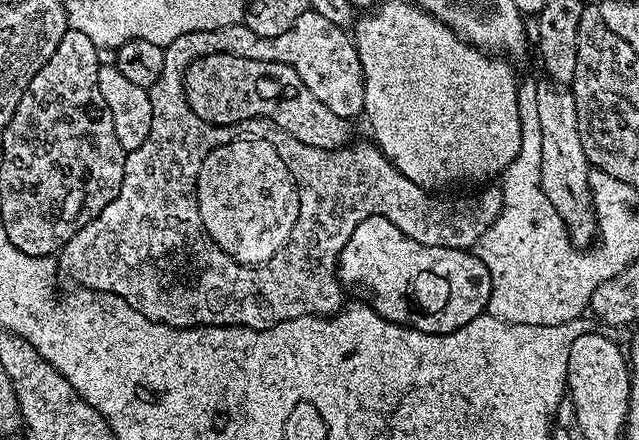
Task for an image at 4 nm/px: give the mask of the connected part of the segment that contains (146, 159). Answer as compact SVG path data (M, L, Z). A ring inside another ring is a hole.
M174 39L174 43L164 46L162 75L158 75L158 83L148 90L150 108L154 110L150 135L146 135L146 143L142 143L142 147L125 156L122 187L108 208L99 214L96 226L94 221L83 234L84 241L76 239L71 242L72 277L77 286L95 289L97 293L127 297L139 303L143 316L162 325L173 325L175 329L194 329L197 325L245 325L247 329L267 329L280 321L330 317L340 312L346 294L336 276L336 265L340 261L342 247L346 247L354 227L358 227L362 219L385 217L398 227L398 231L410 235L410 239L418 243L468 251L500 214L504 206L504 190L499 184L484 187L489 189L482 190L480 197L456 197L453 201L432 197L436 195L406 179L406 175L399 173L388 162L384 152L372 143L349 143L342 149L319 149L294 139L294 135L282 131L273 120L265 117L224 125L211 125L198 119L186 99L184 71L200 57L200 49L204 49L204 41ZM239 137L260 138L277 149L278 155L289 167L300 200L298 219L285 245L259 267L240 265L211 238L203 225L196 198L196 180L203 160L218 146Z

